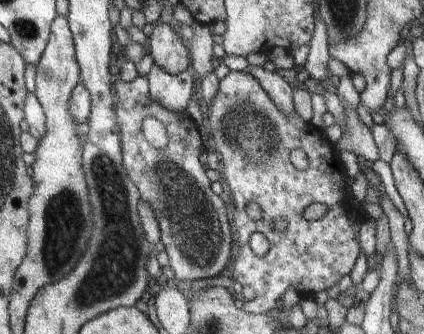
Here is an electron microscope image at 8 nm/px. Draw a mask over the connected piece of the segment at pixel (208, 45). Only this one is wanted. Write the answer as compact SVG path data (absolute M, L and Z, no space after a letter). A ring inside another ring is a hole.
M194 21L192 24L194 40L190 41L188 49L190 51L191 64L195 78L202 80L214 72L211 64L214 50L214 40L210 28L206 24Z

